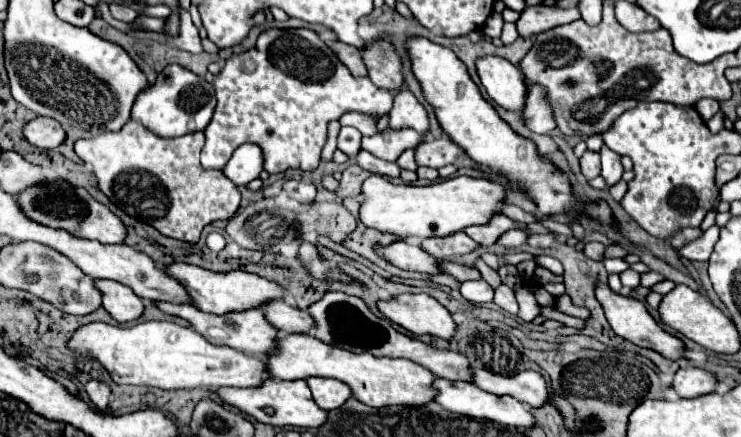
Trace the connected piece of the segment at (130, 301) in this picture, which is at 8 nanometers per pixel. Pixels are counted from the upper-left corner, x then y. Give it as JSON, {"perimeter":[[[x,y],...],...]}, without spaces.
{"perimeter":[[[97,280],[97,288],[103,292],[103,308],[117,320],[117,322],[133,322],[143,314],[143,300],[113,280]]]}

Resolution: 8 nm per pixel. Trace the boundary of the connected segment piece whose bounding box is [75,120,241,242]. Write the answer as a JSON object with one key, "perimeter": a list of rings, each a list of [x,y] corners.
{"perimeter":[[[129,120],[119,132],[101,132],[95,138],[77,140],[75,152],[93,166],[99,190],[125,214],[151,224],[169,238],[197,242],[203,226],[215,220],[229,220],[241,200],[237,186],[223,172],[201,168],[201,142],[205,142],[203,132],[163,140]]]}

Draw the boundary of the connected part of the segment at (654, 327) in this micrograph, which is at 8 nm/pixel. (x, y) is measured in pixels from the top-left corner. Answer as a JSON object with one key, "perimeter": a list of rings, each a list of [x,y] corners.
{"perimeter":[[[599,284],[599,288],[597,288],[595,294],[597,294],[597,300],[601,302],[601,306],[603,306],[603,310],[605,310],[605,316],[607,316],[607,320],[609,320],[609,324],[611,324],[611,328],[615,330],[617,336],[621,336],[621,338],[625,338],[625,340],[629,340],[629,342],[633,342],[633,344],[637,344],[637,346],[651,348],[651,350],[659,352],[661,356],[665,356],[665,358],[669,358],[669,360],[679,360],[679,358],[683,358],[685,344],[683,344],[677,336],[661,330],[661,326],[659,326],[659,324],[653,320],[653,316],[647,312],[647,308],[643,306],[643,302],[639,302],[639,300],[635,300],[635,298],[631,298],[631,296],[615,294],[607,284]]]}

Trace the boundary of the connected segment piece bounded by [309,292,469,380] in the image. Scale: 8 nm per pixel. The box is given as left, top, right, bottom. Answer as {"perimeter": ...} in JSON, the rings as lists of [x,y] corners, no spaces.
{"perimeter":[[[325,292],[321,300],[309,306],[309,312],[311,312],[311,318],[315,320],[315,328],[311,330],[311,334],[321,342],[347,348],[359,354],[369,352],[369,354],[387,356],[387,358],[407,358],[411,362],[425,366],[435,376],[441,376],[447,380],[469,380],[469,362],[463,354],[451,352],[451,350],[439,350],[417,338],[409,338],[397,332],[389,320],[375,316],[369,310],[369,306],[357,296],[349,296],[345,292]]]}

